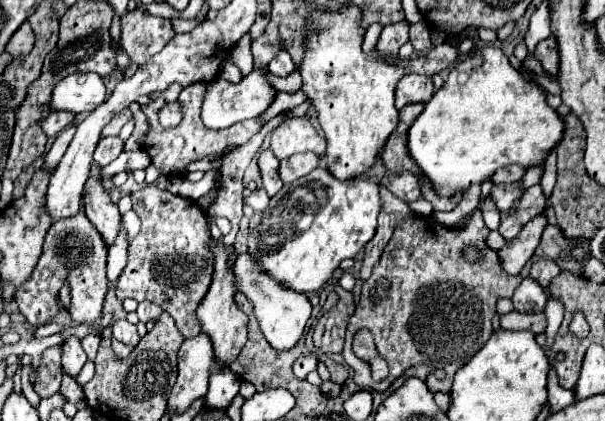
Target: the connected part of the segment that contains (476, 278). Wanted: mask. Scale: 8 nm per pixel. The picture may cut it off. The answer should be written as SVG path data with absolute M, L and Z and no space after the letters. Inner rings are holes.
M477 207L465 227L445 227L431 215L417 215L415 219L401 221L395 229L391 243L385 247L373 273L363 281L361 301L347 325L345 347L341 351L345 363L355 371L355 385L361 389L385 391L405 369L425 363L443 369L447 377L439 381L433 373L427 377L427 385L433 393L449 393L453 375L463 367L491 337L491 317L495 315L495 303L501 297L511 297L521 283L521 275L507 275L501 269L497 251L491 251L483 239L489 229L483 223L481 209ZM473 245L479 251L477 261L467 261L463 249ZM381 277L391 281L391 289L379 289L383 301L371 305L369 291ZM359 327L367 327L375 337L379 355L389 365L389 377L381 383L371 379L371 367L367 361L357 359L351 349L351 339Z

